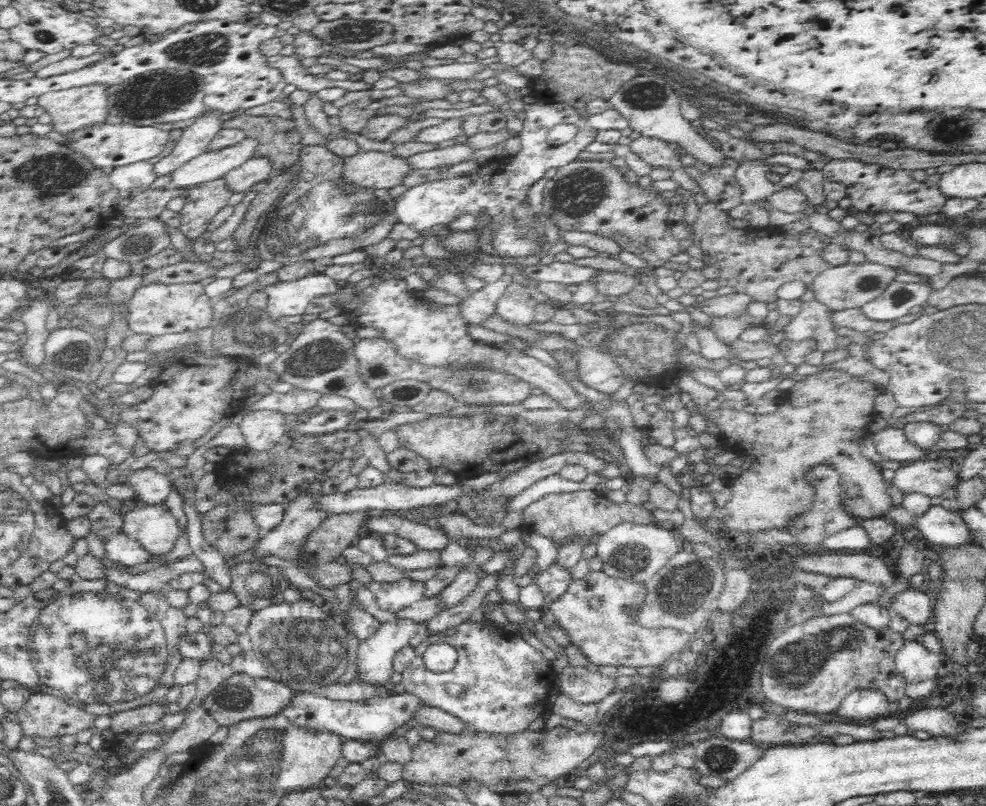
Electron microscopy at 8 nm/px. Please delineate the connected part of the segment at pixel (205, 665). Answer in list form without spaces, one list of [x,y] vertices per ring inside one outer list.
[[[215,658],[201,661],[200,672],[195,680],[196,694],[187,709],[195,709],[202,704],[211,692],[214,692],[224,680],[232,674],[230,666],[226,666]]]

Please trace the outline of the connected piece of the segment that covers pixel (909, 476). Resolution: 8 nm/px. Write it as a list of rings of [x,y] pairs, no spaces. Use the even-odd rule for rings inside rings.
[[[922,460],[900,467],[895,472],[893,484],[905,494],[918,492],[932,498],[941,496],[959,480],[954,468],[942,462]]]

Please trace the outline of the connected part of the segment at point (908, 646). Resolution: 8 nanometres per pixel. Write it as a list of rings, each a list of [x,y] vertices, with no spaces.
[[[906,640],[896,652],[895,667],[906,684],[935,680],[943,654],[934,654],[915,640]]]

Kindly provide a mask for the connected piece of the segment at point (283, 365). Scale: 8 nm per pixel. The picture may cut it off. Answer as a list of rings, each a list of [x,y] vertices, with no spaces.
[[[317,319],[304,326],[302,333],[292,341],[285,353],[269,364],[282,381],[291,384],[296,389],[306,389],[318,392],[320,395],[336,394],[349,398],[360,408],[368,411],[376,407],[384,407],[372,390],[360,379],[359,362],[353,354],[355,344],[342,334],[336,324],[327,320]]]

